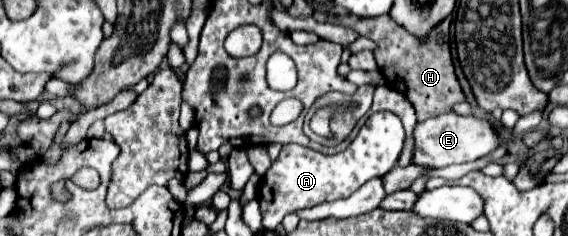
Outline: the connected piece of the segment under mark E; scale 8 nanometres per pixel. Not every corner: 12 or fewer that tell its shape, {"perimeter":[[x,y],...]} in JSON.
{"perimeter":[[454,112],[418,122],[412,164],[442,168],[500,146],[488,120]]}

